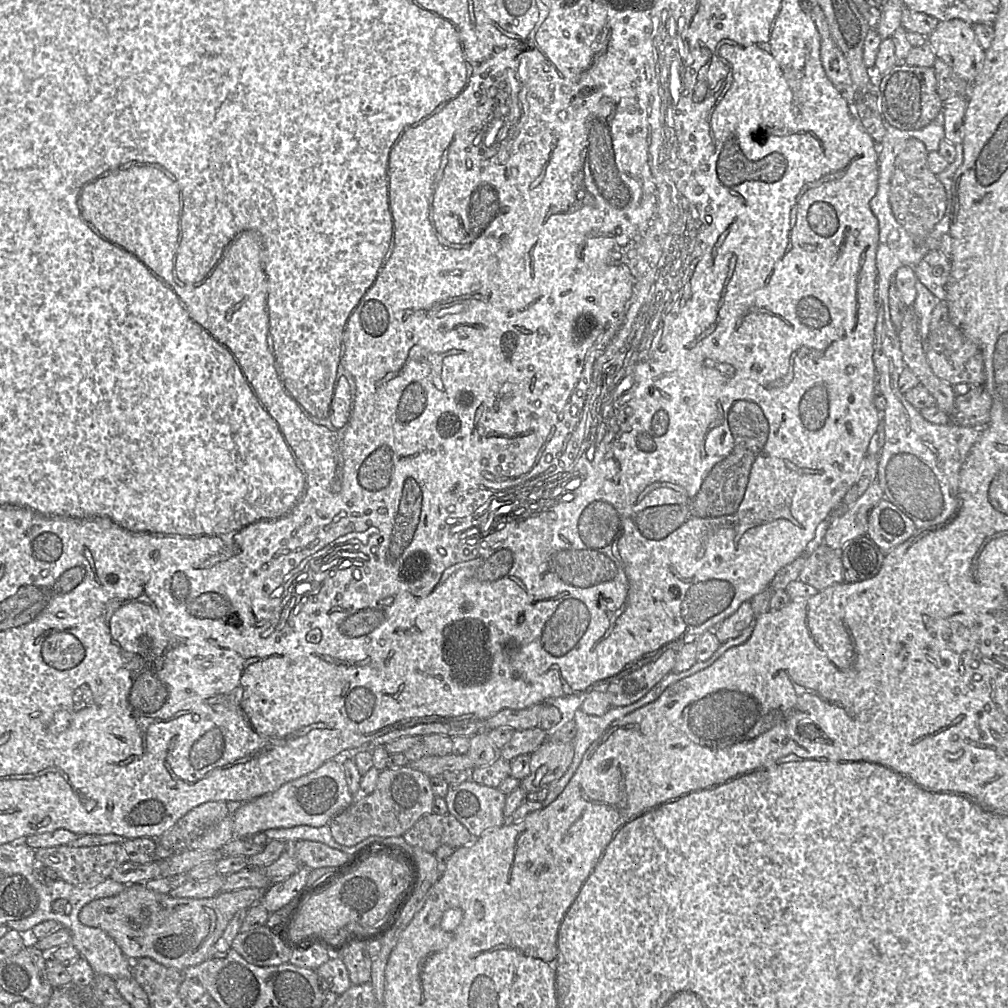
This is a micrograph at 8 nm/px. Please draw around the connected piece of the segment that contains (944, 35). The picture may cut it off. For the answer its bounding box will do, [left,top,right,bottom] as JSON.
[927,19,985,85]

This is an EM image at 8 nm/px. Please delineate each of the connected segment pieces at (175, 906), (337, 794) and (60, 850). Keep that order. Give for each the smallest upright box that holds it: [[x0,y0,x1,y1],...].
[[79,884,266,971],[231,758,353,838],[34,843,129,887]]

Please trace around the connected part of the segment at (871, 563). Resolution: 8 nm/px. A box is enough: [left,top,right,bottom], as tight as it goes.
[841,535,886,582]

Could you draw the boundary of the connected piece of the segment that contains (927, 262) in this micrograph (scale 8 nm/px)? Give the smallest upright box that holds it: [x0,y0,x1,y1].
[913,250,950,301]

